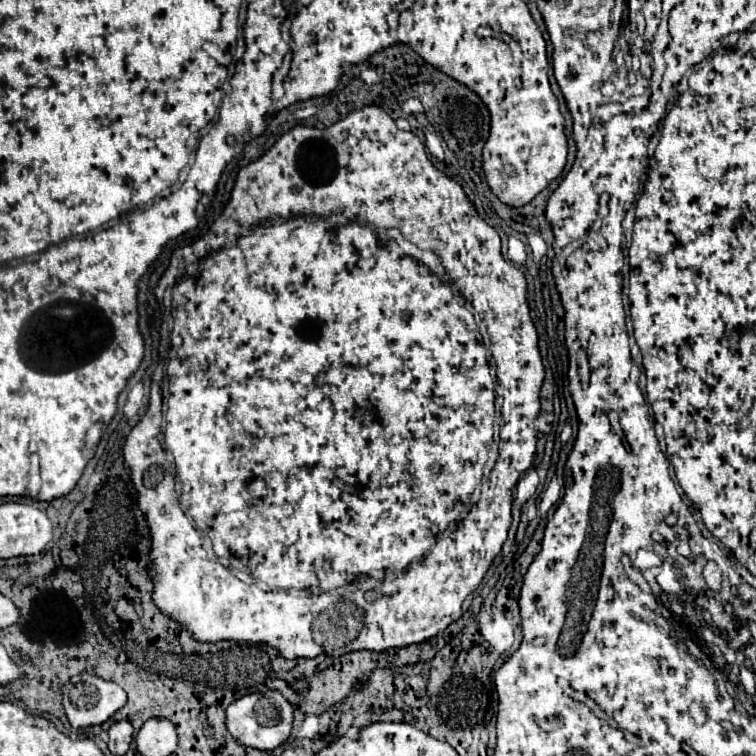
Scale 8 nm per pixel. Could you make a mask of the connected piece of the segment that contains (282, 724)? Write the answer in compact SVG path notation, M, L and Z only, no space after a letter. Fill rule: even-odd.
M276 690L246 694L226 708L226 728L230 736L242 746L256 750L274 750L282 742L286 742L292 732L292 722L294 722L292 712L294 712L292 704Z

